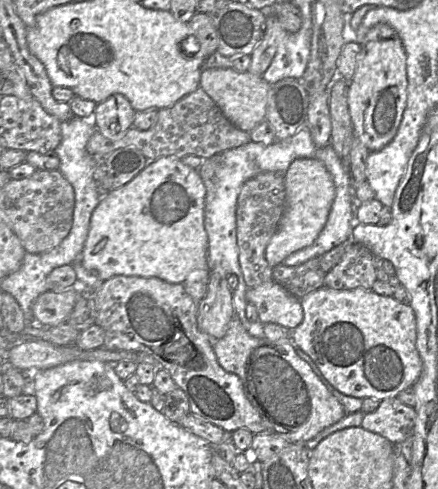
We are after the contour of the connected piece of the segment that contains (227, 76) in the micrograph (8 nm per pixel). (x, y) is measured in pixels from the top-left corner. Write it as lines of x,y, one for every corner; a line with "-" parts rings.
203,66
200,87
218,105
223,115
240,130
250,132
265,120
270,84
262,76
248,71
237,72
233,68
207,69

